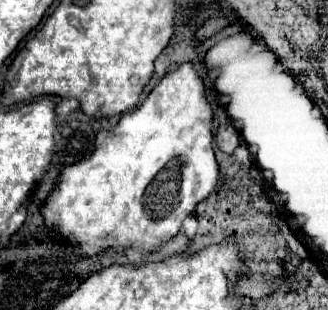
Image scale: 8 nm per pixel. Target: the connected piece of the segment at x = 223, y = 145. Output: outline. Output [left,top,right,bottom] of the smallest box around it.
[216,123,240,153]

